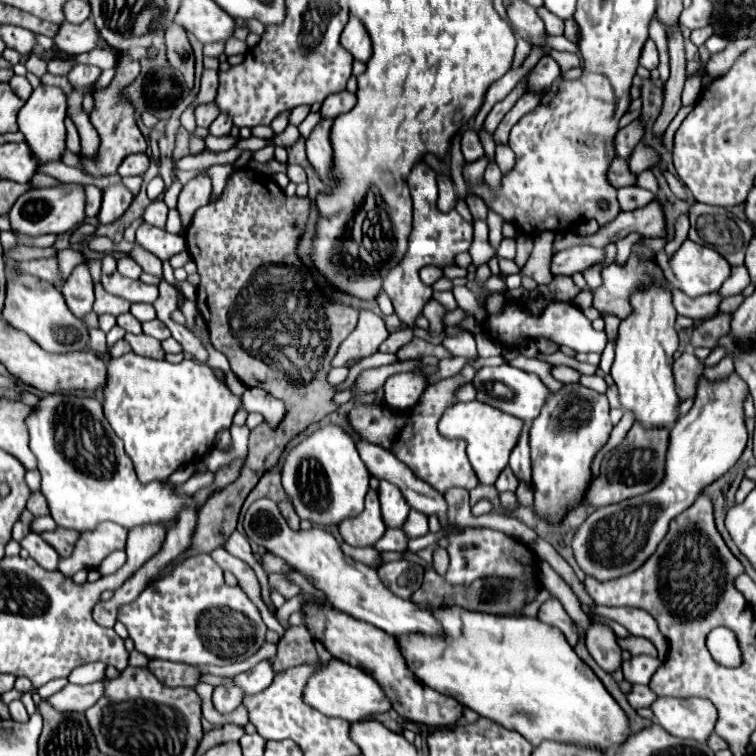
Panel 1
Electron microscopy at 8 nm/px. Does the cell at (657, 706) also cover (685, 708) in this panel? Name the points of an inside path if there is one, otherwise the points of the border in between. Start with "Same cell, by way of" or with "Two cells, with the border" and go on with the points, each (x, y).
Same cell, by way of (679, 715)

